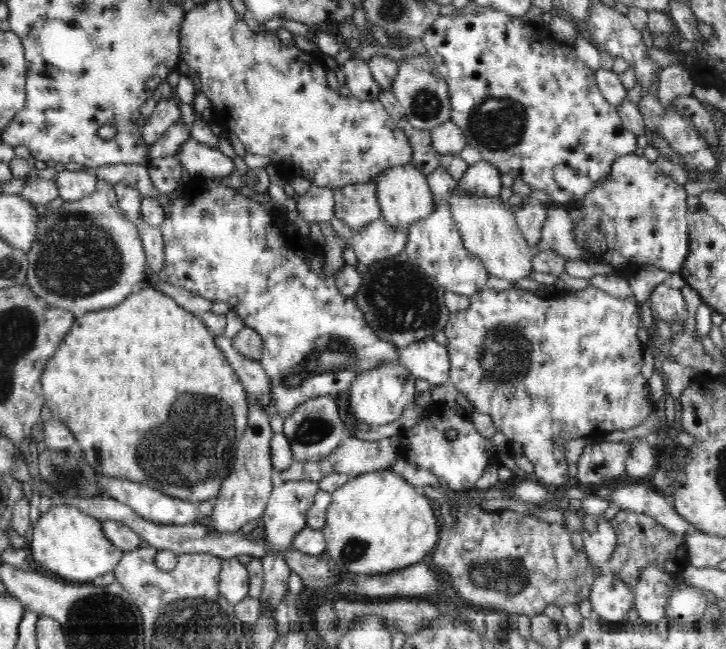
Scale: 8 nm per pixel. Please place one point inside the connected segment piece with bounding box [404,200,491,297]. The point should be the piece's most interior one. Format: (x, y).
(435, 242)

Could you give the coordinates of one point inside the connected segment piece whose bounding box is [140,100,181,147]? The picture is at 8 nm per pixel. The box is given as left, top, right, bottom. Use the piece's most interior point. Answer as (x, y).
(167, 112)

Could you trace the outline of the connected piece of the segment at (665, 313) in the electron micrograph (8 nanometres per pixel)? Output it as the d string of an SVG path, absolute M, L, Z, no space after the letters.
M660 283L652 291L649 298L651 309L655 317L660 318L660 321L668 324L671 321L676 321L682 325L686 322L687 306L680 289Z

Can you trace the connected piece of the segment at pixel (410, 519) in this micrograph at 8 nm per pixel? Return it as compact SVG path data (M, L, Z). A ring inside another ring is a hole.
M390 468L351 477L344 486L331 492L331 495L326 522L321 529L327 542L329 557L352 574L360 576L388 574L406 568L410 564L427 561L430 552L438 544L441 528L438 528L429 498L419 488L394 474Z

